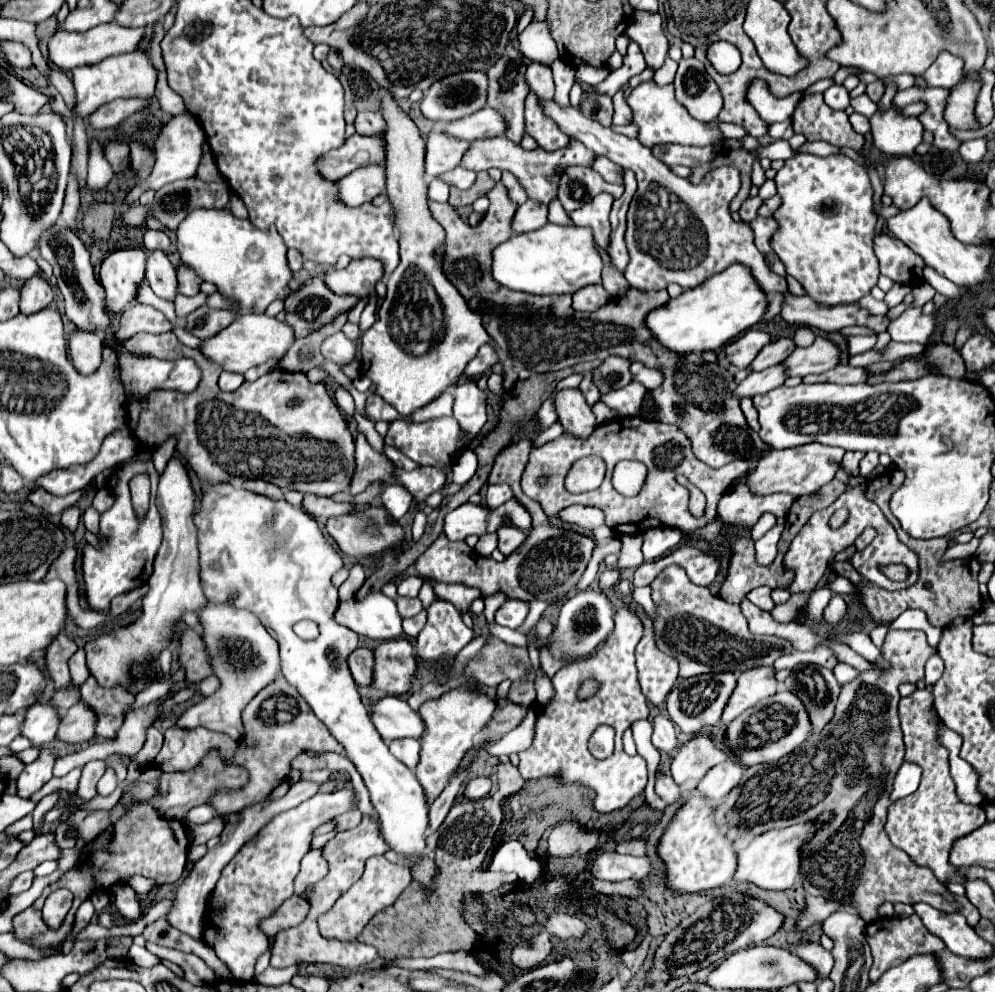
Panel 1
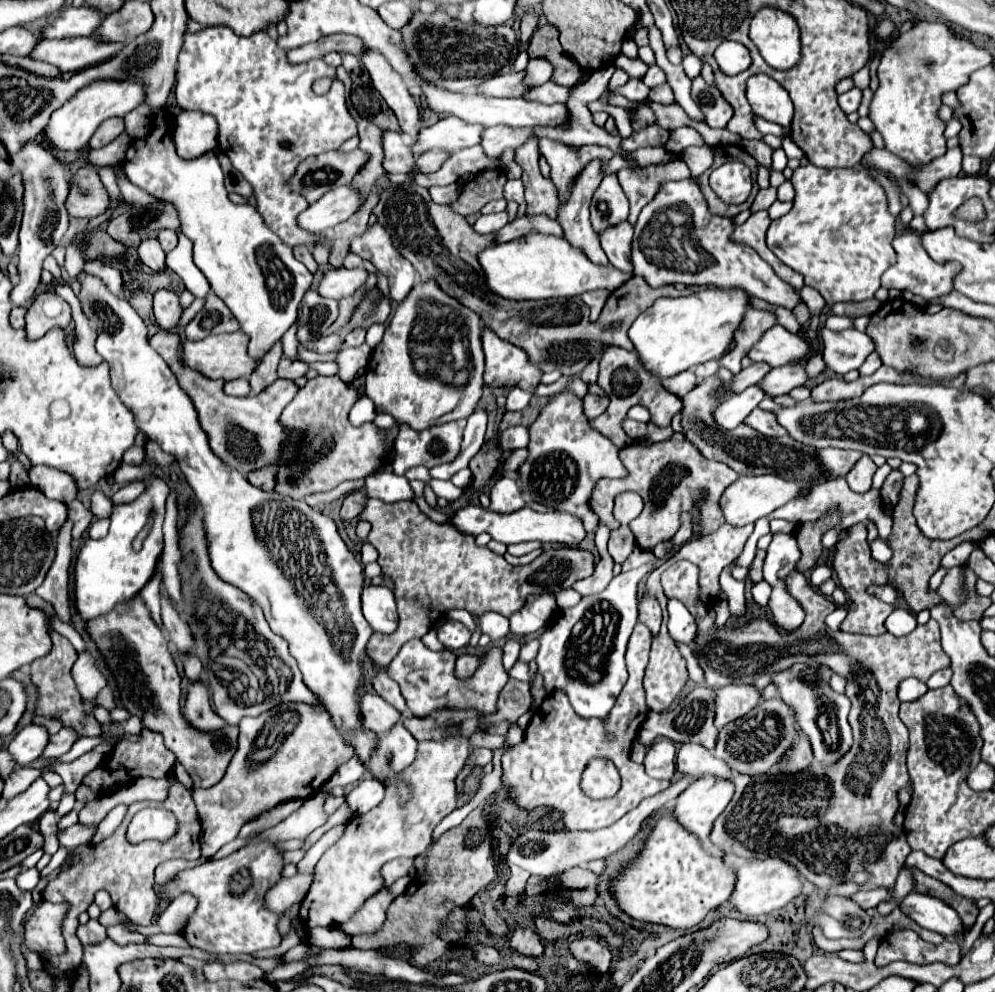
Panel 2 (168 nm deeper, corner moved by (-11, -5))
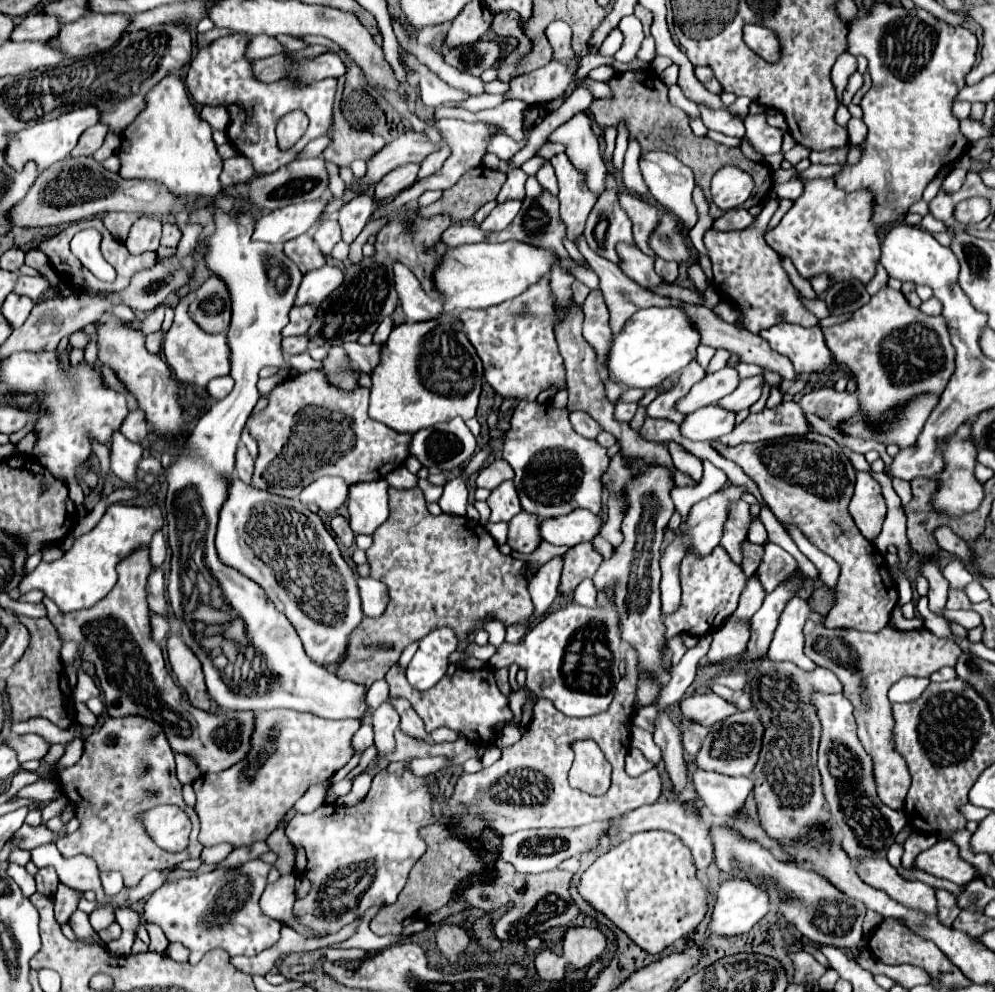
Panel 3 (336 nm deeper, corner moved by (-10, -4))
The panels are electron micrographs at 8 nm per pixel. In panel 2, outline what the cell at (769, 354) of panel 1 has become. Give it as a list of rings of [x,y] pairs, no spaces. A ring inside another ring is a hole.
[[[759,362],[759,364],[751,364],[749,368],[743,368],[743,370],[735,376],[735,380],[733,380],[733,384],[731,384],[731,390],[733,390],[733,392],[739,392],[739,390],[745,390],[747,386],[759,384],[759,382],[767,376],[769,370],[771,370],[771,366],[769,366],[767,362]]]

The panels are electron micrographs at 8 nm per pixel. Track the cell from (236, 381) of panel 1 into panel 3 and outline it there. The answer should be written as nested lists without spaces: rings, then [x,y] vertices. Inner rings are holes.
[[[230,375],[216,377],[214,381],[210,381],[210,383],[206,385],[206,391],[210,393],[210,399],[212,399],[212,401],[224,399],[232,389],[234,389],[234,379],[232,379]]]

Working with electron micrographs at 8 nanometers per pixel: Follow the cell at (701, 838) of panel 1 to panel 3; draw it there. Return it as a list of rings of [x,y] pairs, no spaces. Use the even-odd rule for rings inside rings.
[[[666,831],[636,833],[602,855],[582,873],[578,893],[650,955],[694,931],[708,909],[708,893],[696,877],[690,849]]]

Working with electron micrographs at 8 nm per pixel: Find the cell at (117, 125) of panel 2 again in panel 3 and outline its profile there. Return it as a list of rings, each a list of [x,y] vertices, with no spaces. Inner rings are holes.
[[[98,123],[98,125],[86,129],[86,133],[82,133],[78,145],[74,147],[72,157],[92,155],[94,151],[98,151],[100,145],[102,145],[102,141],[104,141],[104,137],[106,137],[106,133],[108,133],[108,129],[106,129],[106,125],[102,125],[102,123]]]

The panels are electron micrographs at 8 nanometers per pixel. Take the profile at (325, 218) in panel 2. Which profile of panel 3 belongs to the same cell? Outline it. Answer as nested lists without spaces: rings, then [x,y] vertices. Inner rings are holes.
[[[322,199],[274,209],[256,219],[252,239],[272,245],[282,245],[314,229],[320,219],[320,213],[322,213]]]

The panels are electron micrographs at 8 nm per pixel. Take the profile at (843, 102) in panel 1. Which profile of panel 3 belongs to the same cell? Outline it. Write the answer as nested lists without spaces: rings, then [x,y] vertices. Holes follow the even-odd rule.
[[[856,71],[856,73],[852,73],[852,75],[850,75],[850,79],[848,79],[848,85],[846,85],[846,91],[844,91],[842,105],[848,105],[848,103],[852,101],[854,93],[860,89],[860,85],[862,85],[862,75]]]

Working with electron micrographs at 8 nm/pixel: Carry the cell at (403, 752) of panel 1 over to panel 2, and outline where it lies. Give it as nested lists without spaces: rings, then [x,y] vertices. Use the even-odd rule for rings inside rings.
[[[395,726],[391,734],[379,736],[379,750],[371,758],[371,774],[387,774],[391,770],[403,770],[411,766],[417,756],[417,740],[405,726]]]

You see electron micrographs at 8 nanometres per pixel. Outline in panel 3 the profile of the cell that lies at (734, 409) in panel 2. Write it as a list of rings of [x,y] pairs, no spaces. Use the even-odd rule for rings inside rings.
[[[718,405],[702,407],[684,417],[680,423],[680,433],[690,441],[712,441],[734,429],[734,417],[734,413],[718,409]]]

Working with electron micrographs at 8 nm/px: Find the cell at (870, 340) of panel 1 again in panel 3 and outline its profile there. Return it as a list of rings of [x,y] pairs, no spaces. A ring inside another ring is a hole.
[[[768,199],[764,203],[762,213],[756,217],[756,223],[744,231],[716,231],[708,229],[704,233],[704,247],[708,251],[708,257],[712,261],[712,285],[734,307],[738,307],[740,313],[740,325],[752,333],[760,333],[762,329],[768,329],[776,323],[796,323],[802,327],[814,327],[818,325],[818,319],[808,313],[800,303],[798,289],[790,283],[786,271],[780,265],[780,257],[774,249],[770,249],[764,243],[764,231],[772,215],[776,213],[780,205],[780,199]],[[756,295],[768,303],[770,307],[756,307]]]

